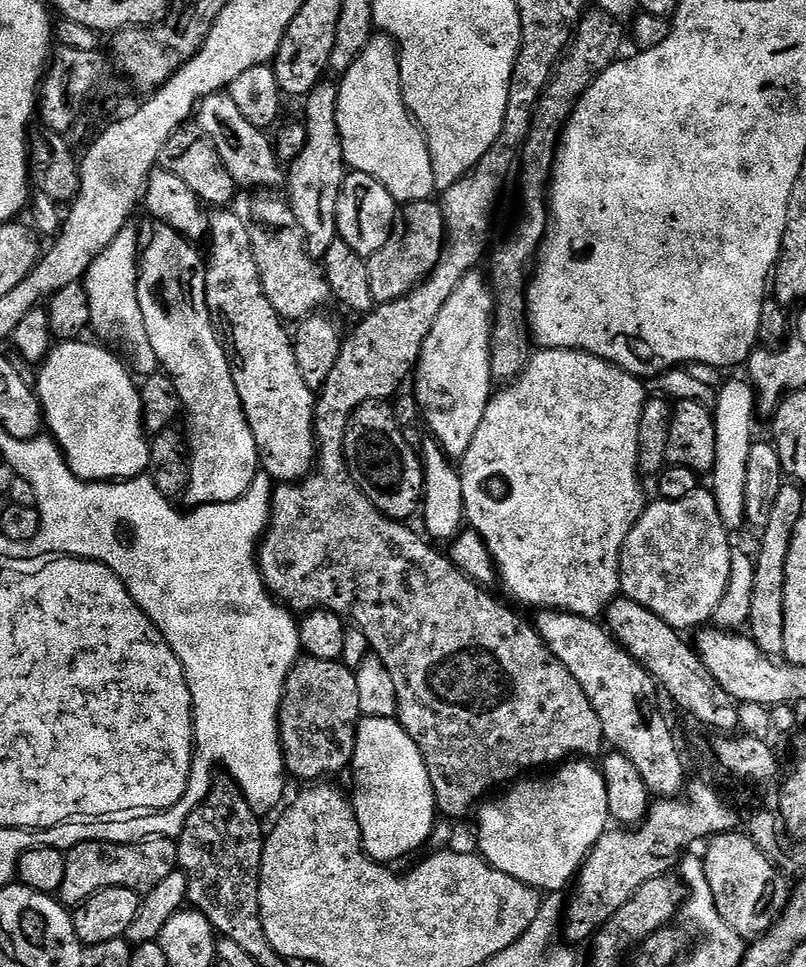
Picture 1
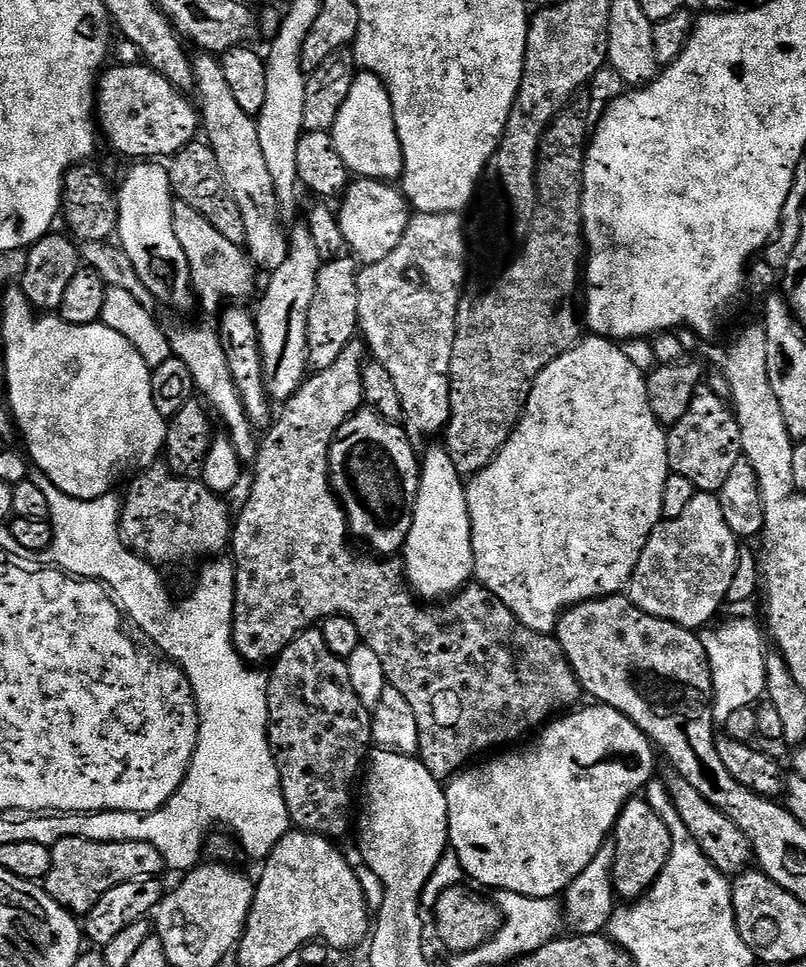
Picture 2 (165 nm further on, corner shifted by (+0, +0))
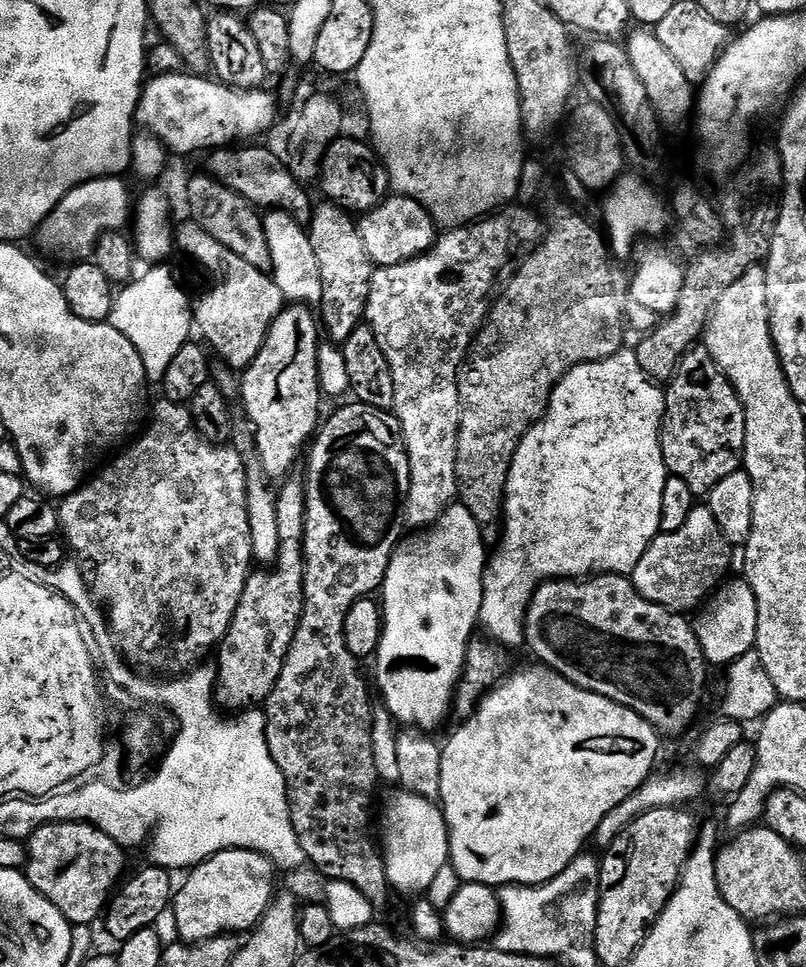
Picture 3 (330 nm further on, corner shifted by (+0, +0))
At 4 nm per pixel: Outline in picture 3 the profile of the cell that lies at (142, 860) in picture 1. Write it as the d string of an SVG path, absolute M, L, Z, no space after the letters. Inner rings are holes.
M61 820L55 824L42 824L31 836L27 837L28 863L26 875L29 882L43 894L54 906L58 906L61 914L68 919L68 923L95 925L101 919L114 889L121 883L120 875L124 872L125 849L121 848L110 834L98 830L92 824L85 824L79 820Z

